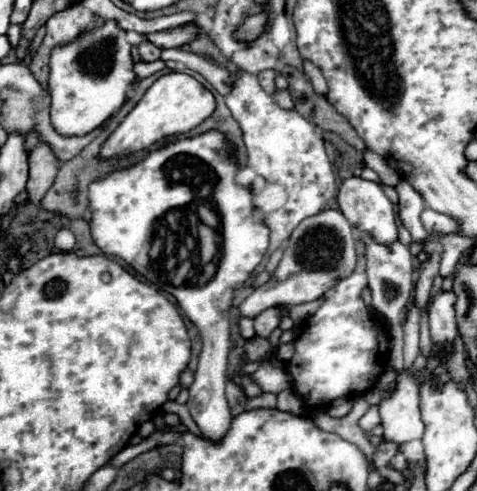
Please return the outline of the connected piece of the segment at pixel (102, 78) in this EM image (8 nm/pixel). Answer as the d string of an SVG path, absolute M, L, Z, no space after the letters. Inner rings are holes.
M105 21L97 29L77 37L67 45L59 45L51 53L51 71L49 71L49 95L51 95L51 123L61 135L87 135L97 129L105 119L119 111L125 103L127 89L135 83L137 75L133 73L131 45L125 39L125 31L117 27L115 21Z

